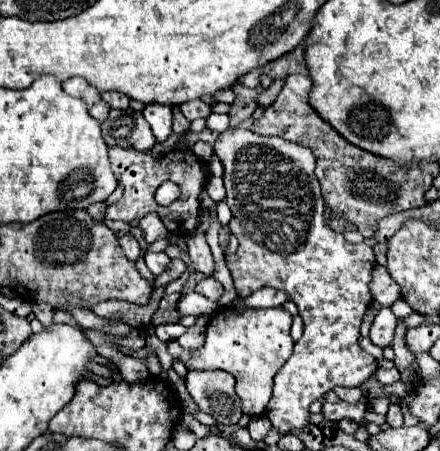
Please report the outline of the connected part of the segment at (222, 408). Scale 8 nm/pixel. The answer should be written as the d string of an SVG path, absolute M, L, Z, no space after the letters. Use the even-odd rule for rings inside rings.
M188 372L186 388L196 406L214 416L216 424L232 426L242 416L242 404L234 392L234 376L228 372Z

